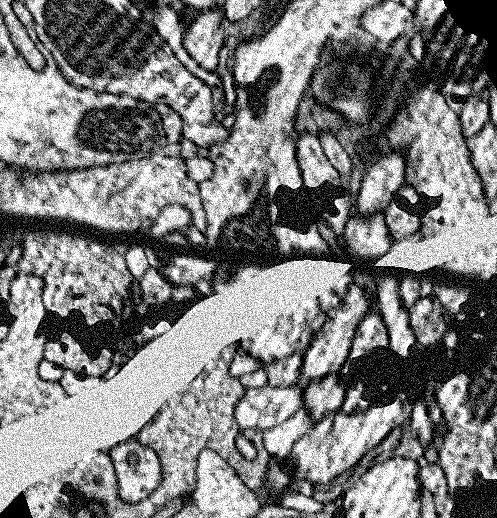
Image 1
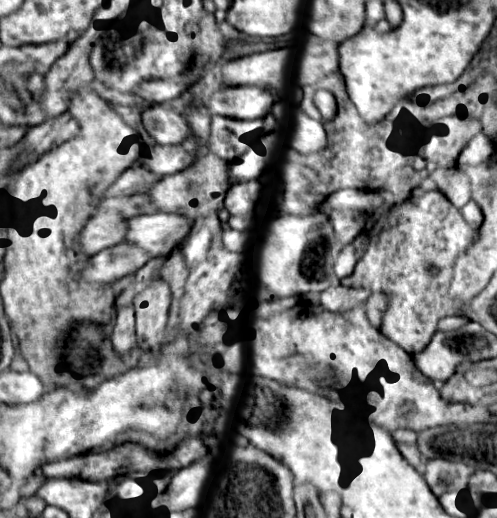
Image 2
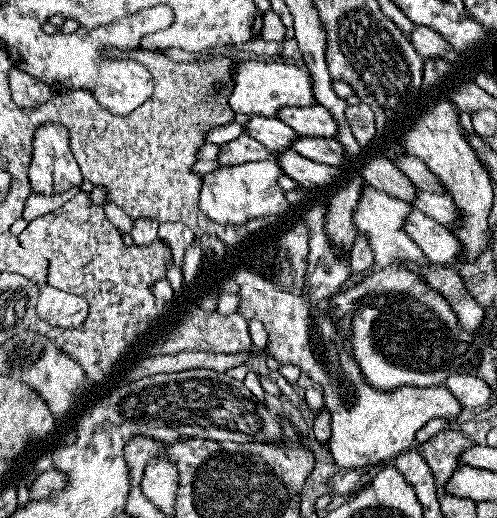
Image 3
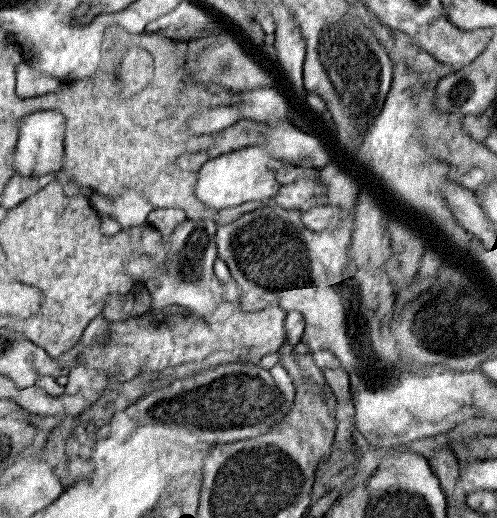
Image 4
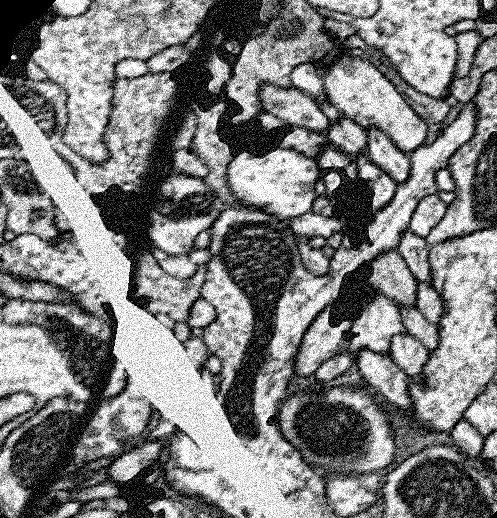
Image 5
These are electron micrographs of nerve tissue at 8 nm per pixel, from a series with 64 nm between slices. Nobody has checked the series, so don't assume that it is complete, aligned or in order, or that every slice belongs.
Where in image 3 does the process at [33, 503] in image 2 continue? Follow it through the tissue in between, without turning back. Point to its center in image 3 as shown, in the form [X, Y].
[487, 511]

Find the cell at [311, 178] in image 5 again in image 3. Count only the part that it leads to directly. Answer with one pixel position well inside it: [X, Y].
[228, 196]

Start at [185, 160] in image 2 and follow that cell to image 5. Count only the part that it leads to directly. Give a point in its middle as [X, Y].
[413, 251]

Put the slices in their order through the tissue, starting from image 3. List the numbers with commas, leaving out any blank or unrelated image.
3, 4, 5, 1, 2

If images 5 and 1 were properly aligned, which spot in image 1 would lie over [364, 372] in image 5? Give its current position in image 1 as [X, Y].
[371, 168]

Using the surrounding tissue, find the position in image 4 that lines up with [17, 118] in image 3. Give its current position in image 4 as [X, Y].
[14, 108]

